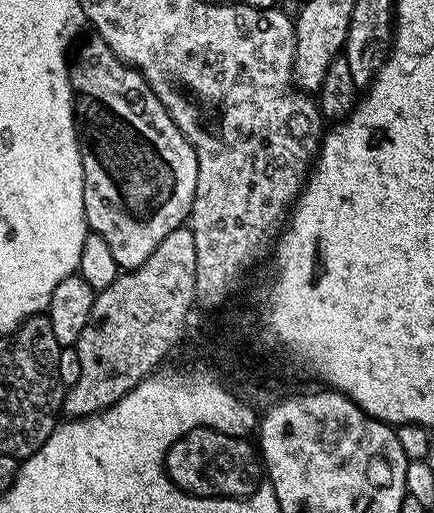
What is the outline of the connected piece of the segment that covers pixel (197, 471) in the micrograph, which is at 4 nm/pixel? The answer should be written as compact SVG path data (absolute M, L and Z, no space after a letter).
M201 427L179 437L164 460L168 478L193 497L248 497L261 484L262 465L253 446L251 449L228 433L216 427Z

